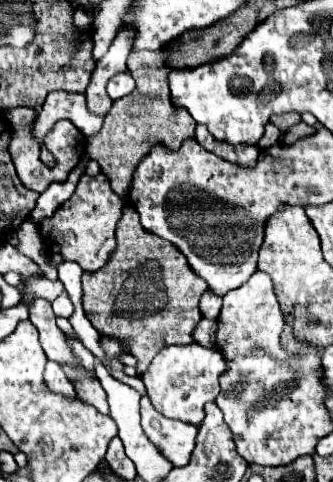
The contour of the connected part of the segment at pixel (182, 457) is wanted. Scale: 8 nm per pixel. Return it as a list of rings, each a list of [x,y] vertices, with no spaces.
[[[148,394],[142,396],[142,428],[146,436],[160,448],[160,452],[174,464],[182,466],[190,460],[190,452],[194,450],[194,436],[198,428],[164,418],[152,404]]]

